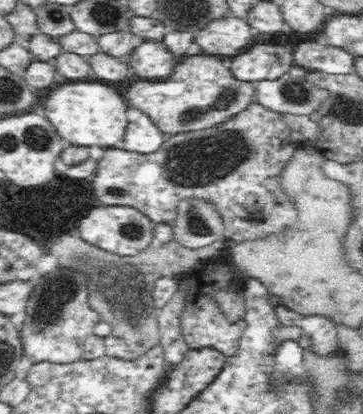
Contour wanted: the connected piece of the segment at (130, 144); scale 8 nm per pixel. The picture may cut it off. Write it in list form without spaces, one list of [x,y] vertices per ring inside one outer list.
[[[143,114],[137,121],[129,123],[125,138],[117,148],[148,155],[157,152],[170,138],[171,135],[167,135],[150,117]]]

